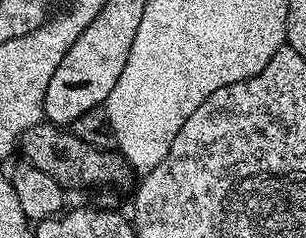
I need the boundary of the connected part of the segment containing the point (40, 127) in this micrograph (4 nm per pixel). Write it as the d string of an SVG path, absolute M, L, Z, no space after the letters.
M40 122L29 126L29 130L21 134L17 148L20 153L23 151L22 159L26 163L37 166L37 170L45 170L45 174L64 189L132 187L131 163L119 151L89 146L89 142L81 142L74 132L58 124Z

